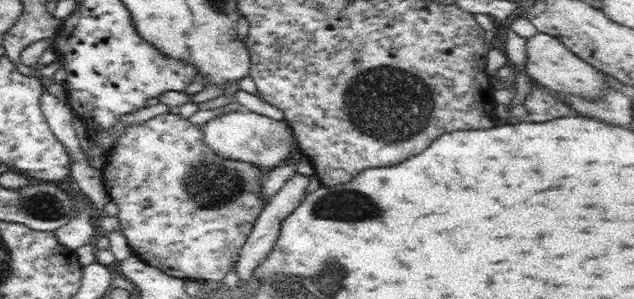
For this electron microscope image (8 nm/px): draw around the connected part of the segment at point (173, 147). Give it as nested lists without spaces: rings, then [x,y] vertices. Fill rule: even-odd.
[[[170,112],[124,127],[106,156],[104,187],[118,205],[120,230],[133,253],[172,277],[201,282],[223,280],[230,266],[237,264],[240,250],[266,206],[259,166],[220,157],[206,145],[200,127]]]

